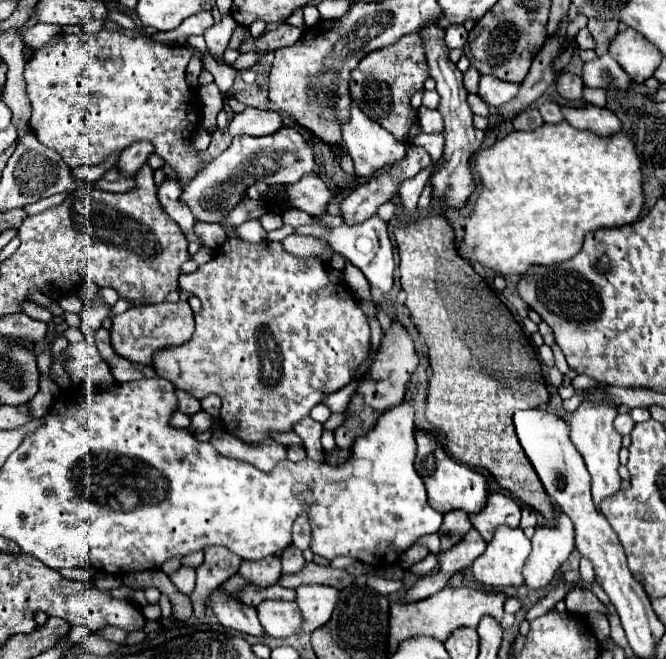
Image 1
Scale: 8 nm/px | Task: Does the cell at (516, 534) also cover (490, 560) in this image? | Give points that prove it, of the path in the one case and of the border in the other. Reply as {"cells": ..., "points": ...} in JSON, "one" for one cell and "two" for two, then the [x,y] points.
{"cells":"one","points":[[497,547]]}

